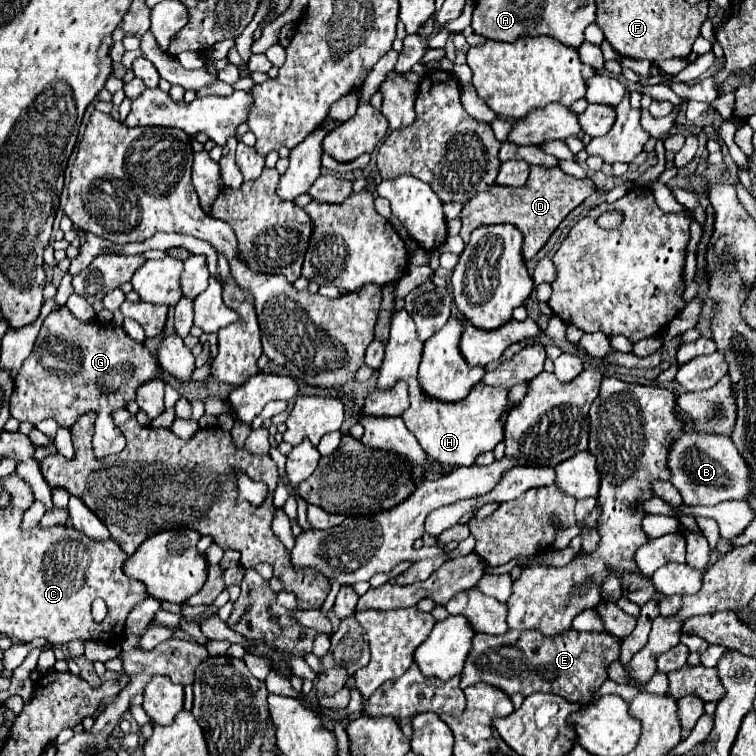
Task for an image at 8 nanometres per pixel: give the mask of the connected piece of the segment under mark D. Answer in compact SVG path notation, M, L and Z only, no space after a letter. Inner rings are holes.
M532 165L530 167L530 177L526 181L524 187L500 187L500 185L492 185L488 191L478 193L476 197L472 197L472 201L468 201L462 209L462 229L460 229L460 237L464 239L464 243L470 241L470 233L480 227L480 225L496 225L496 223L510 223L514 227L520 229L520 233L524 235L524 245L522 245L522 257L524 261L530 261L550 239L550 235L554 233L554 229L562 223L562 219L574 209L578 207L586 197L590 197L596 191L592 179L574 179L570 175L566 175L562 169L554 167L554 169L546 169L546 167L538 167ZM536 173L556 173L556 177L548 177L544 175L544 179L540 179L540 175Z

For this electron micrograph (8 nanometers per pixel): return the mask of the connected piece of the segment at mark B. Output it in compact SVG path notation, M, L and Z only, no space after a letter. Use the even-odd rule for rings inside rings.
M684 429L678 437L670 441L668 447L668 471L670 483L680 491L684 503L688 507L696 505L716 505L728 499L742 499L750 489L750 471L744 465L738 449L732 445L728 435L716 433L698 433L694 429ZM730 479L730 491L728 491Z

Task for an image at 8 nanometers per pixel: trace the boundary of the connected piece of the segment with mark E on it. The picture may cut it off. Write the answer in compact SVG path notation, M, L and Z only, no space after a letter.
M570 629L568 633L562 633L560 637L540 637L536 631L508 631L504 635L486 635L486 633L476 633L472 639L472 649L466 657L464 669L462 669L462 679L460 679L460 689L466 689L468 685L476 685L480 681L502 689L506 695L522 693L524 697L530 693L554 693L564 697L570 703L578 705L588 705L600 685L608 679L606 667L608 663L616 661L620 657L620 639L610 635L610 633L580 633Z

